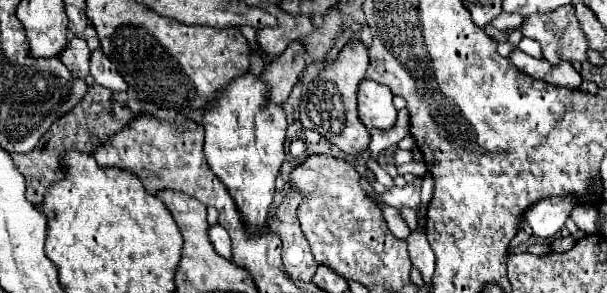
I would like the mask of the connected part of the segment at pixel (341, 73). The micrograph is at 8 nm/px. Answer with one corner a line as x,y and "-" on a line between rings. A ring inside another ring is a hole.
353,42
345,46
331,68
325,68
319,72
319,76
307,86
307,90
301,96
301,124
305,128
317,130
327,142
337,146
341,152
357,156
363,150
369,148
371,136
369,130
363,128
363,122
357,116
357,84
365,78
365,72
369,68
369,56
367,48
361,42

